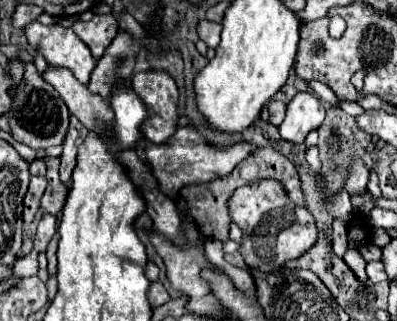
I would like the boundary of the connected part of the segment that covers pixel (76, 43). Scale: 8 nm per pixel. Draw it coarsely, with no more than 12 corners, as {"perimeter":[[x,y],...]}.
{"perimeter":[[24,27],[48,63],[90,81],[96,59],[70,27]]}

